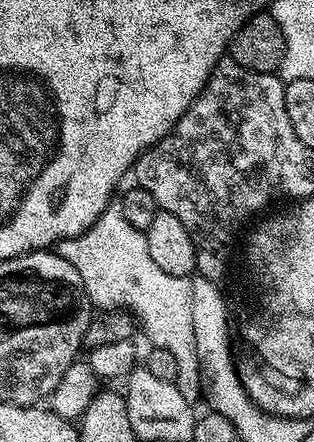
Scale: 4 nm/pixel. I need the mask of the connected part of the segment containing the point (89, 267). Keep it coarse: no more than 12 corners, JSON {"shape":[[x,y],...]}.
{"shape":[[109,207],[59,242],[97,310],[127,309],[201,392],[191,280]]}

